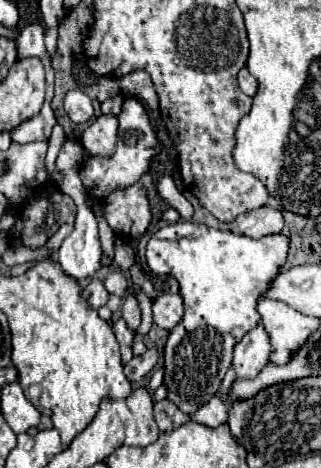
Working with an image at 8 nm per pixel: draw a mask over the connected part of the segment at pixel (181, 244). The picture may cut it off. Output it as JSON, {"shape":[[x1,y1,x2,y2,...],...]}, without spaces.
{"shape":[[169,224,151,236,147,264,155,274,169,274,179,282,179,294,185,304,185,316,169,332,163,350,167,400,181,412,193,414,219,392,221,380,231,366,235,344,259,324,255,304,283,266,287,250,289,238,283,234,253,240,205,224]]}

